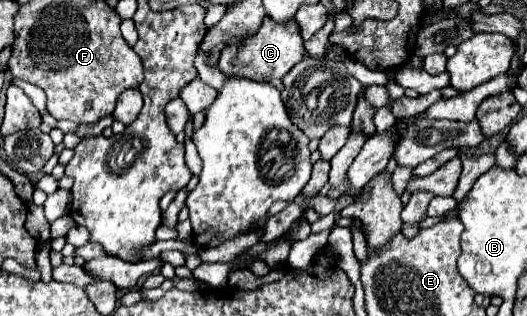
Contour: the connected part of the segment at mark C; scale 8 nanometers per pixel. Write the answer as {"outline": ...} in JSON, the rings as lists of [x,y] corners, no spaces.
{"outline":[[[264,18],[260,30],[256,36],[248,38],[240,46],[226,46],[220,54],[218,68],[226,76],[240,76],[240,78],[250,78],[250,80],[272,80],[276,88],[282,88],[282,76],[290,72],[292,66],[296,66],[304,56],[304,42],[300,38],[300,30],[296,22],[290,24],[278,24],[272,22],[270,18]]]}

